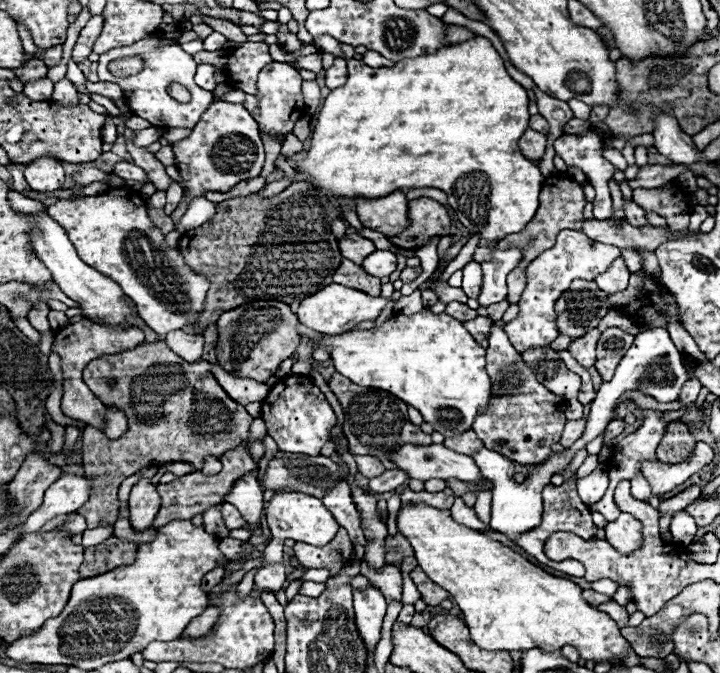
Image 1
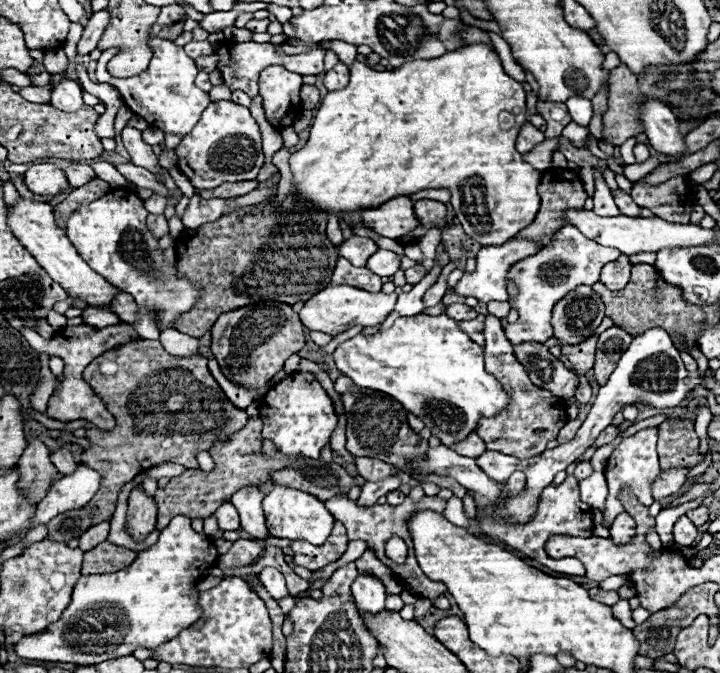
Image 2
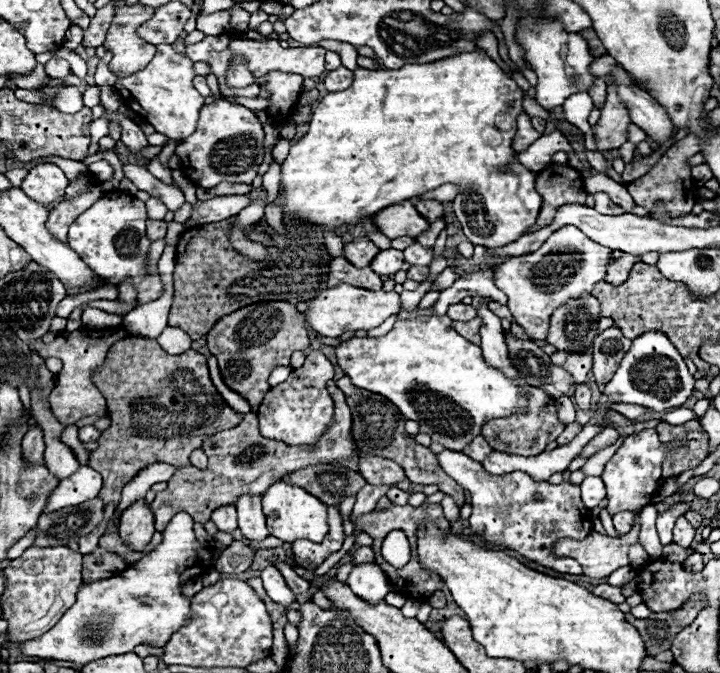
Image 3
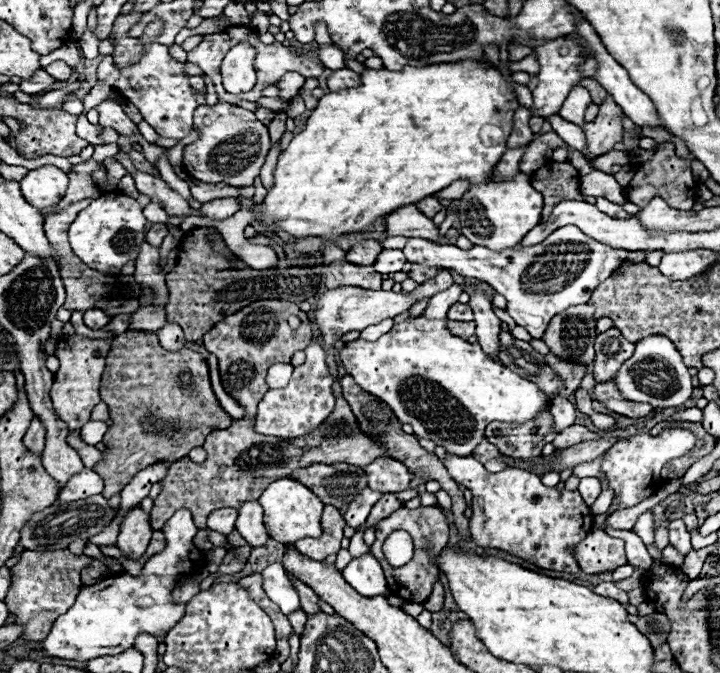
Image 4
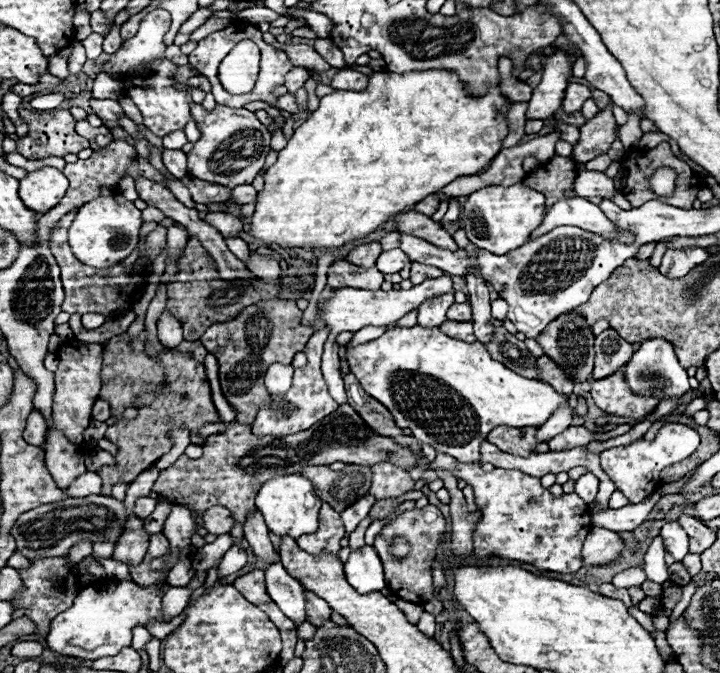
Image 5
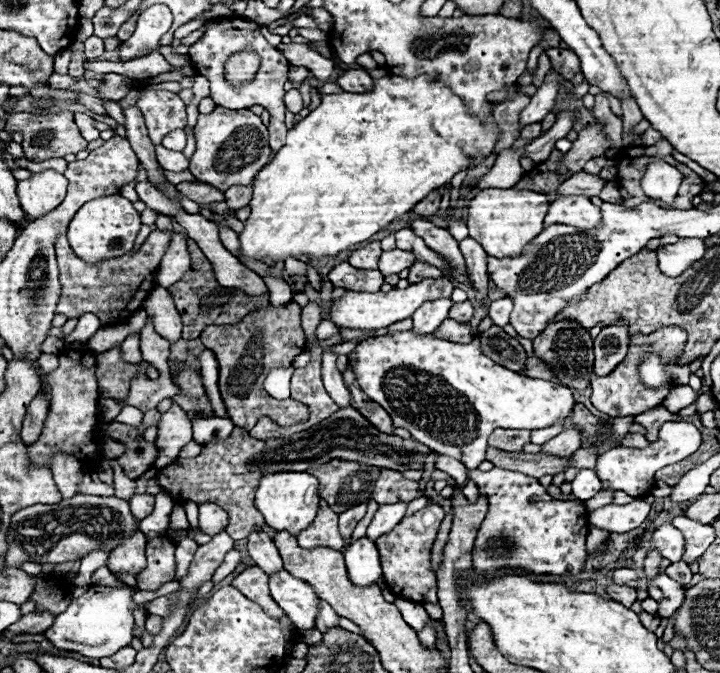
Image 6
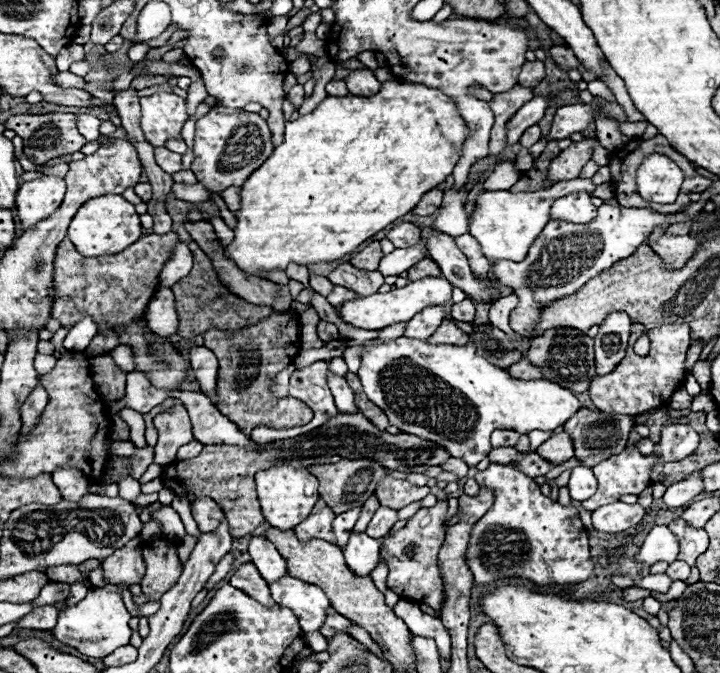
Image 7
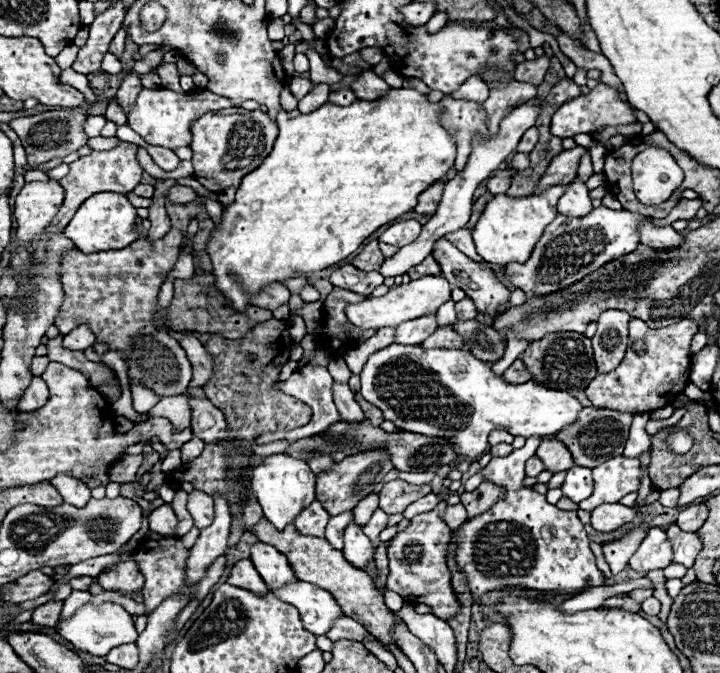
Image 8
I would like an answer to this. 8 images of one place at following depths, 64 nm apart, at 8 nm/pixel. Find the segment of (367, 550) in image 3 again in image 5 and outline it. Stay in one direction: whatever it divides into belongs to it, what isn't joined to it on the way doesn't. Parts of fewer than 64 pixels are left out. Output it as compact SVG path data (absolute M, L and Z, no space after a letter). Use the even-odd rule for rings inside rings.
M368 516L368 518L362 520L362 524L350 534L350 550L352 550L352 552L358 550L362 544L366 544L366 542L364 542L364 532L366 532L366 528L370 526L370 522L372 522L372 520L370 520L370 516Z

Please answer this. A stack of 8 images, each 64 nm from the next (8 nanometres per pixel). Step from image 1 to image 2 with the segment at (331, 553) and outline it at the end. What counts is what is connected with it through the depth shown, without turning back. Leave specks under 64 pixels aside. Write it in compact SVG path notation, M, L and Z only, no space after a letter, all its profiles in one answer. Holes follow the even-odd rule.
M336 522L330 538L322 546L312 546L308 542L292 542L294 550L294 564L304 566L308 570L318 570L324 568L332 562L336 562L348 548L348 538L346 538L346 528Z

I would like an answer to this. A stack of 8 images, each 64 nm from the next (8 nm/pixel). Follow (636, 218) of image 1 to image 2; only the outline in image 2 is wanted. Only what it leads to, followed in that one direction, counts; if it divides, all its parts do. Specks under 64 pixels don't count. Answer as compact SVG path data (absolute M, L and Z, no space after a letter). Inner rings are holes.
M616 190L614 192L614 200L616 200L616 204L618 204L622 214L626 214L626 216L640 216L640 206L636 206L626 192Z

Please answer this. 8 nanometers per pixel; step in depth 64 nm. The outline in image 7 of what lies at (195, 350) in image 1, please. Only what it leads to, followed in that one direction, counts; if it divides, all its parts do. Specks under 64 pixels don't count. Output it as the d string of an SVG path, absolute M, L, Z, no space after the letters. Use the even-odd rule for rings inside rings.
M160 286L146 310L148 328L158 336L174 336L178 332L178 314L174 308L174 294L170 288Z

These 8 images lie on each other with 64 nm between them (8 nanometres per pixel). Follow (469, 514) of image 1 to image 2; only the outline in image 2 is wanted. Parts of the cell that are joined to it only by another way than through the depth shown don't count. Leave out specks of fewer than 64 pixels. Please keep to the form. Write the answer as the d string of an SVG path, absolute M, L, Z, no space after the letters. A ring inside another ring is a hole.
M452 496L452 498L448 500L448 506L446 506L446 510L444 510L444 516L446 516L452 524L462 526L462 528L468 528L468 526L474 524L474 520L466 516L464 506L462 506L462 500L456 498L456 496Z

